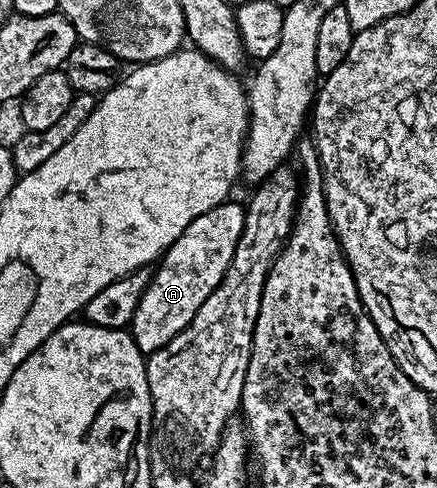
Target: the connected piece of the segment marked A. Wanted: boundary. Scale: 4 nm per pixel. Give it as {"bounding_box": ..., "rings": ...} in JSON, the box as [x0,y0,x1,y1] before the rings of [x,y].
{"bounding_box":[129,201,246,357],"rings":[[[228,201],[217,205],[209,209],[209,213],[201,213],[201,217],[197,217],[197,221],[193,221],[181,237],[177,237],[175,244],[163,252],[129,328],[129,334],[134,337],[144,357],[169,345],[169,341],[173,341],[173,337],[177,337],[189,321],[193,321],[197,309],[205,305],[209,293],[221,285],[233,261],[246,216],[242,202]]]}

